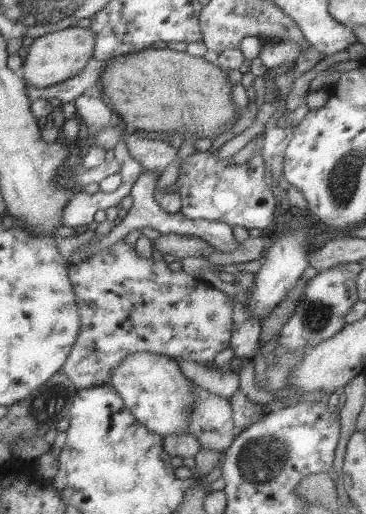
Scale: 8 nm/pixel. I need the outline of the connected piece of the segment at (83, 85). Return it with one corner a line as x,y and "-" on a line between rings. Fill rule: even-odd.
92,57
79,74
69,77
62,83
44,88
26,85
27,96
31,102
38,98
44,98
45,100
55,98
62,104
72,103
79,95
92,91
99,82
99,76
106,66
106,61

